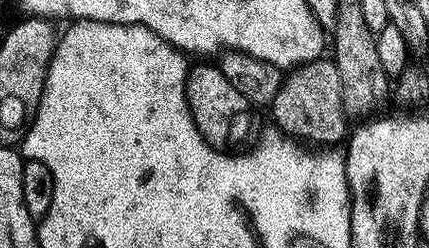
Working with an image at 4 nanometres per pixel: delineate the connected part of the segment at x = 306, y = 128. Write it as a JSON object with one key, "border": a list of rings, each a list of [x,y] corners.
{"border":[[[319,59],[307,65],[299,65],[285,74],[276,99],[268,107],[274,112],[274,121],[287,138],[303,137],[306,141],[319,141],[322,145],[334,145],[345,138],[348,110],[342,101],[342,80],[333,60]]]}

